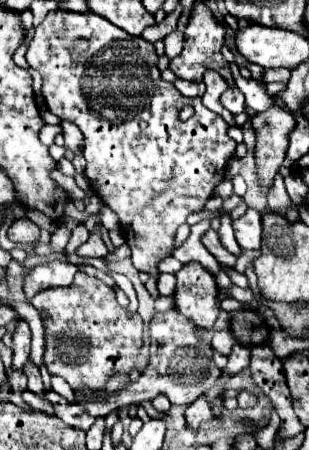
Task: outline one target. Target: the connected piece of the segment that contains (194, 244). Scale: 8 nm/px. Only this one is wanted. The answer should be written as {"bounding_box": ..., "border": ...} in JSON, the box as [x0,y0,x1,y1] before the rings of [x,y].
{"bounding_box":[173,222,219,274],"border":[[[203,222],[201,226],[199,226],[199,224],[191,226],[189,238],[187,238],[179,248],[173,250],[173,256],[175,256],[181,264],[187,264],[187,262],[191,262],[191,260],[199,260],[211,274],[217,274],[217,272],[219,272],[219,262],[205,250],[205,246],[203,246],[203,242],[201,242],[201,236],[203,236],[203,232],[205,232],[207,228],[209,228],[209,222]]]}

